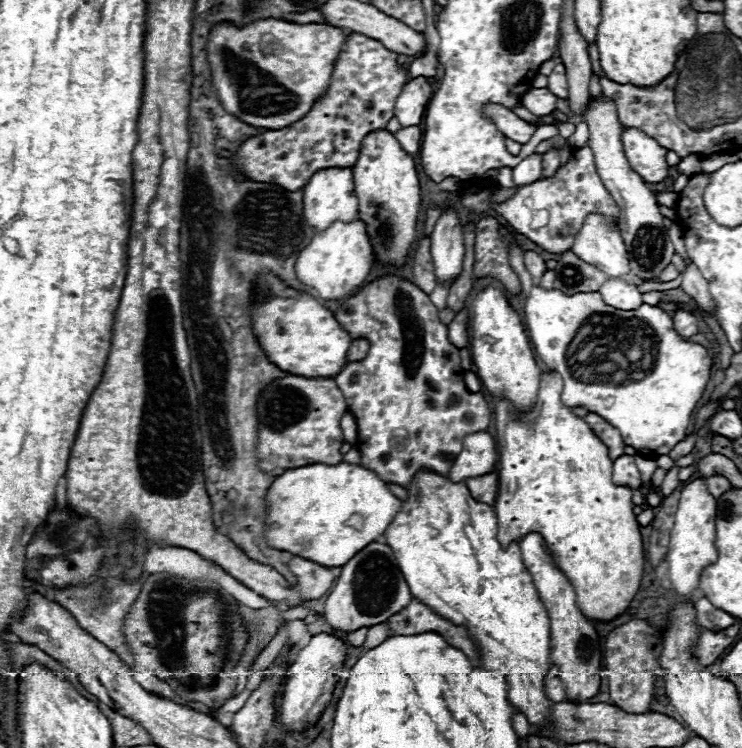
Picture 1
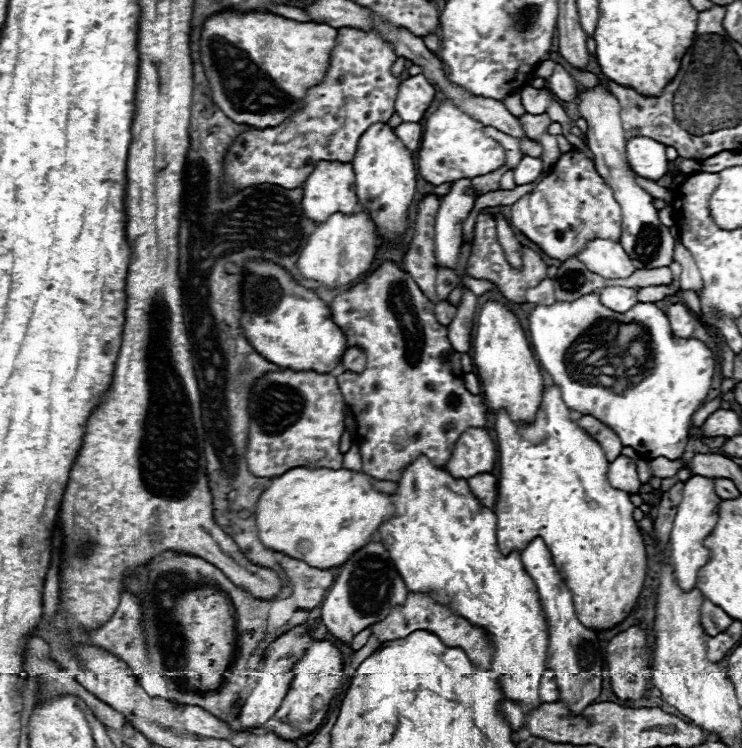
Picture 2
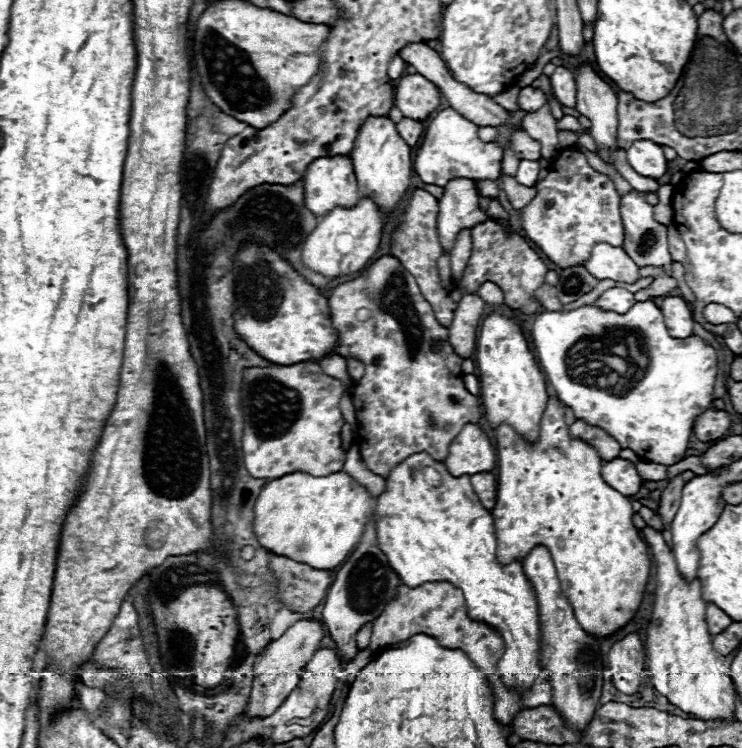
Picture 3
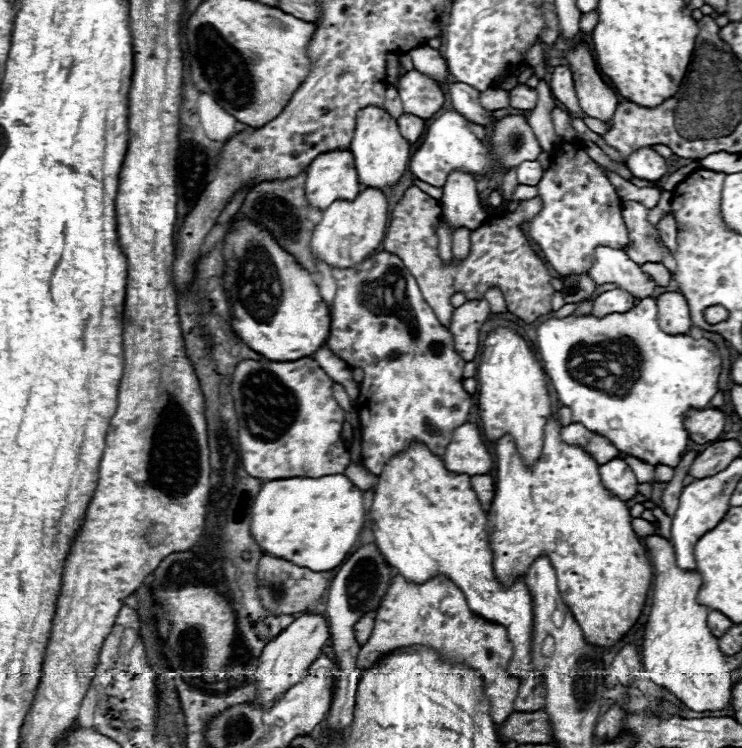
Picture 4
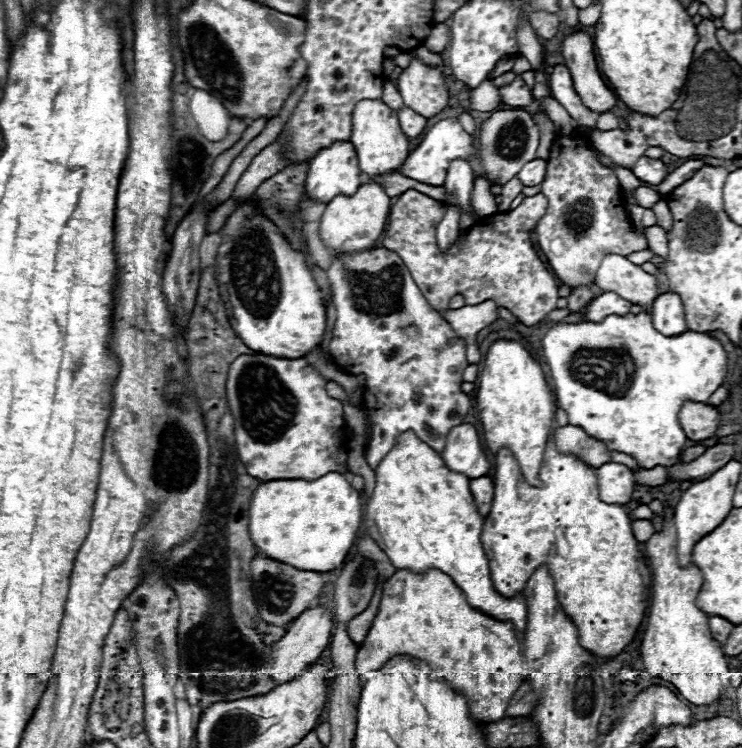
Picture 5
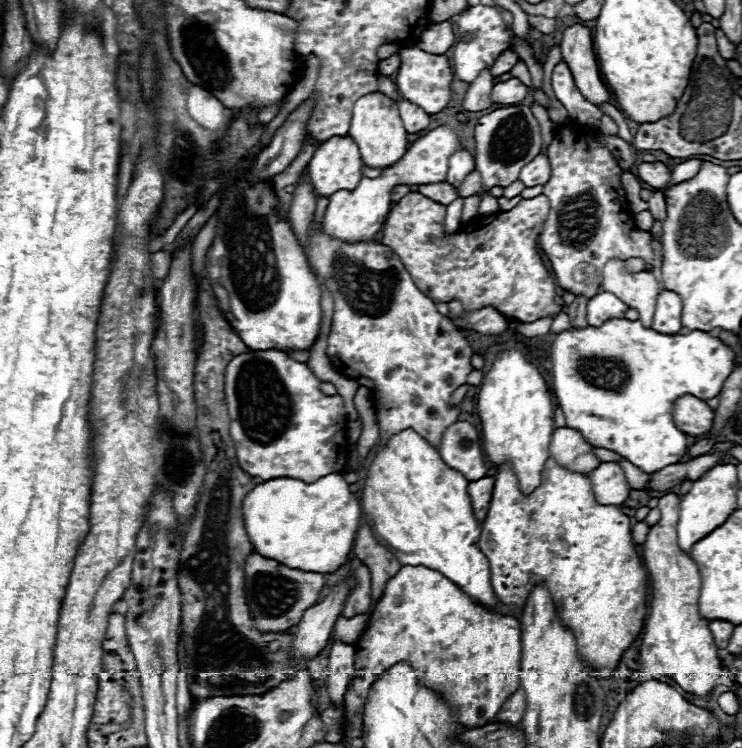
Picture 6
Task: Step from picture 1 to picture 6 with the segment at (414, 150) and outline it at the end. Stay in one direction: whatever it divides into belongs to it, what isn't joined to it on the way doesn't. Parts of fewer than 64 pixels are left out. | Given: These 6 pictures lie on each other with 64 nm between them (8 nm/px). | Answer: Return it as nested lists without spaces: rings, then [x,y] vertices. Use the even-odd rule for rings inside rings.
[[[408,100],[398,102],[398,112],[400,112],[402,124],[408,134],[416,134],[416,132],[428,128],[428,124],[430,124],[430,116],[422,108],[418,108],[416,104],[412,104]]]

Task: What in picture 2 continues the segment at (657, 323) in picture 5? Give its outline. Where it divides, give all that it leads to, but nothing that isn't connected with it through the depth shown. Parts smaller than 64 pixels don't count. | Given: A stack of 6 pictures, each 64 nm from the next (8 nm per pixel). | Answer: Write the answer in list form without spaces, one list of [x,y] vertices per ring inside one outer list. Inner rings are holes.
[[[672,304],[666,314],[670,320],[672,332],[678,338],[690,338],[690,334],[696,328],[696,316],[692,316],[692,312],[684,304]]]

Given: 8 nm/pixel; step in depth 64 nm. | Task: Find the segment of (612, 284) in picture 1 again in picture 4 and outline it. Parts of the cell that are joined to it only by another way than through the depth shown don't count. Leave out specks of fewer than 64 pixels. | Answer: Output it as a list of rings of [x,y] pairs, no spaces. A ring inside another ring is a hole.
[[[608,290],[604,294],[600,294],[596,300],[594,300],[594,308],[592,308],[592,314],[596,316],[606,316],[606,314],[612,314],[612,312],[618,312],[618,314],[624,314],[626,310],[630,310],[634,306],[634,296],[624,292],[624,290]]]

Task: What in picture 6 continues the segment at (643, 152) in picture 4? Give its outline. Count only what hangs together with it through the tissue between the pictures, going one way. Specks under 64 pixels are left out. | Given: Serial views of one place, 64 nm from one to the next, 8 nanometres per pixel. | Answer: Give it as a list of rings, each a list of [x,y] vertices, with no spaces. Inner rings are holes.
[[[642,162],[642,164],[638,164],[636,176],[642,182],[650,184],[652,188],[662,188],[670,182],[670,170],[662,162]]]

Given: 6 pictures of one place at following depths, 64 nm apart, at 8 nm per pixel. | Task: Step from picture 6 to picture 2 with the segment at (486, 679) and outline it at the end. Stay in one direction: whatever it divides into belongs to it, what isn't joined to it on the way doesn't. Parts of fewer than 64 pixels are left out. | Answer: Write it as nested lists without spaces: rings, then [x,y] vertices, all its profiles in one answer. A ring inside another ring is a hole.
[[[408,592],[408,600],[404,606],[394,608],[382,622],[370,626],[372,632],[378,634],[378,638],[382,642],[386,640],[396,640],[396,638],[406,638],[408,634],[416,632],[416,630],[428,630],[432,634],[436,634],[446,646],[450,648],[462,648],[466,652],[466,656],[470,658],[470,662],[474,662],[474,666],[478,666],[480,670],[488,670],[490,672],[490,658],[494,654],[494,648],[490,646],[484,630],[472,626],[468,620],[464,620],[462,616],[452,614],[446,606],[436,604],[430,596],[426,594],[416,594],[416,592]],[[504,700],[502,710],[504,710],[504,714],[506,714],[506,718],[508,718],[508,724],[510,724],[510,728],[512,728],[514,732],[520,730],[520,728],[524,728],[526,710],[524,710],[518,702],[514,702],[514,700]]]

